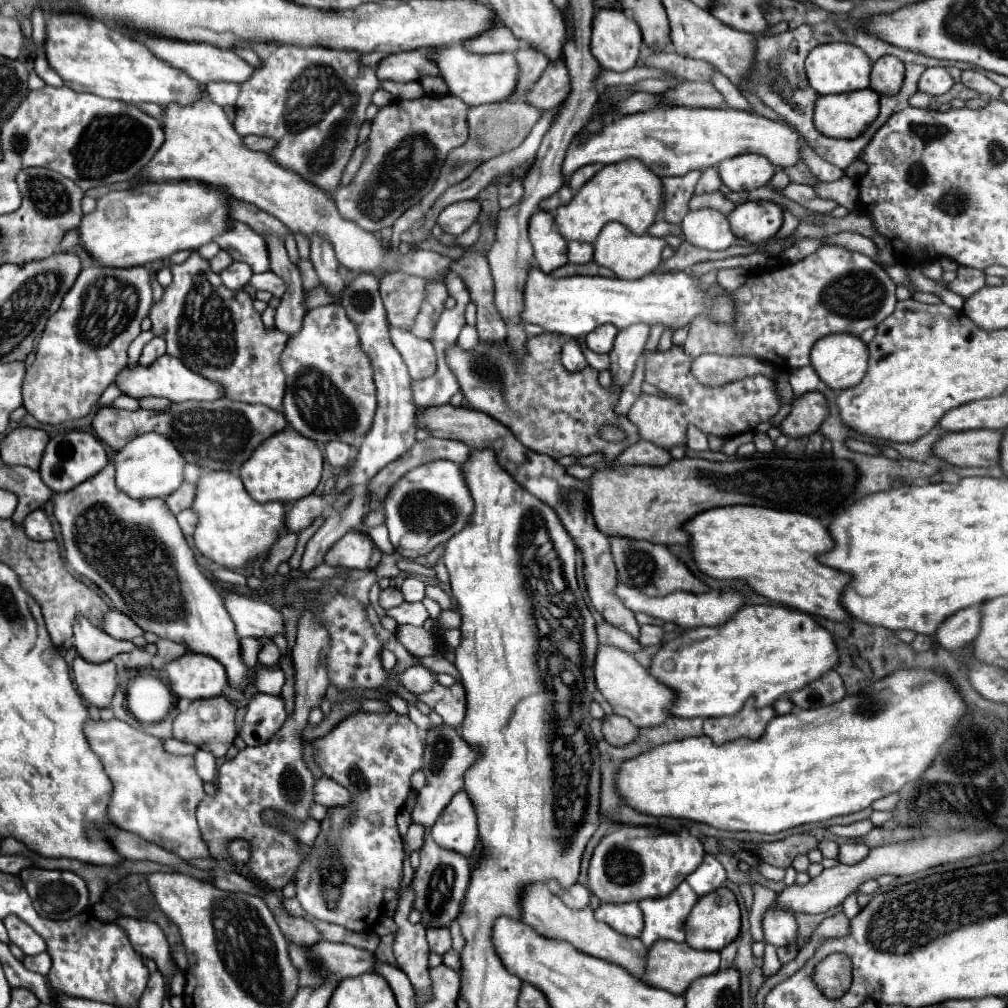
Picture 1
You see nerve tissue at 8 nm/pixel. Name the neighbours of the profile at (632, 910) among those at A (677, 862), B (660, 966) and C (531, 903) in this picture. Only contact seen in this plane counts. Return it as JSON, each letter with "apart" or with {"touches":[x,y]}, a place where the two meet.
{"A":{"touches":[620,902]},"B":"apart","C":{"touches":[612,927]}}

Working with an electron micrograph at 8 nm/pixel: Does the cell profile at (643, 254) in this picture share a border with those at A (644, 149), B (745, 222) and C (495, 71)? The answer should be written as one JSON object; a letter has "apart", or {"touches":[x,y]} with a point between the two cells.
{"A":"apart","B":"apart","C":"apart"}

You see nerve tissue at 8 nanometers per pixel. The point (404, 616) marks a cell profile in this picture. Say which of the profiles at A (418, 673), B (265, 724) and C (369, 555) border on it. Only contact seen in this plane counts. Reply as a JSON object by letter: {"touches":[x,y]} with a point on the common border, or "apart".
{"A":"apart","B":"apart","C":"apart"}

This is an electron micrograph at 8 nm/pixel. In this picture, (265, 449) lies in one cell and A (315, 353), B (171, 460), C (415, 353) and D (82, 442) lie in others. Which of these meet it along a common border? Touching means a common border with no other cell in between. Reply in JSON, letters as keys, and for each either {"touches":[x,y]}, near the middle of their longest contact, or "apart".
{"A":{"touches":[305,436]},"B":"apart","C":"apart","D":"apart"}

